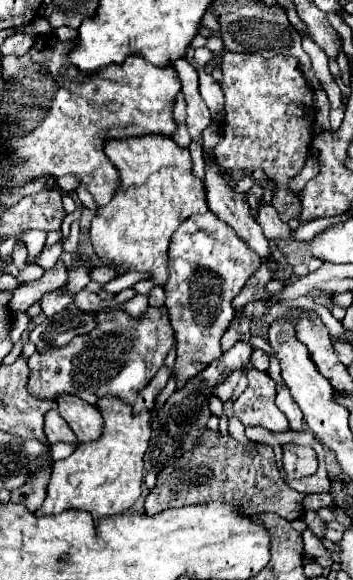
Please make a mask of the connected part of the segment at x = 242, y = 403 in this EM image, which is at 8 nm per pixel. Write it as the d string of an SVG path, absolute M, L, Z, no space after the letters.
M249 368L247 378L247 390L233 404L235 416L243 422L243 426L263 426L271 432L289 430L287 416L275 406L275 382L271 376Z

